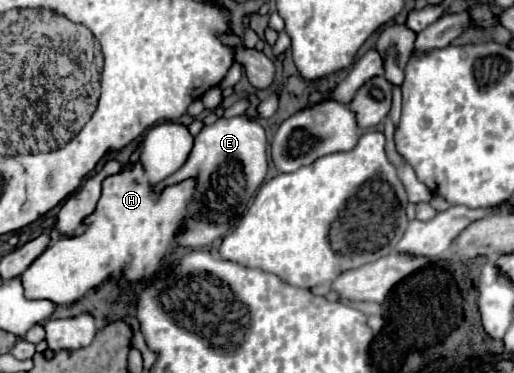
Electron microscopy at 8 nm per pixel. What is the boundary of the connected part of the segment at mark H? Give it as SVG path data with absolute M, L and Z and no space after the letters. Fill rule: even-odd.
M126 163L122 165L122 171L116 175L110 175L102 181L102 197L96 205L96 209L84 219L84 231L76 231L70 237L62 237L56 243L52 243L40 257L32 261L32 265L18 275L24 283L24 291L28 299L48 299L56 305L74 305L78 299L82 299L90 289L96 289L108 281L116 281L118 289L126 289L136 281L142 281L150 275L154 275L158 269L166 267L168 253L178 247L176 233L182 231L182 221L186 221L188 203L194 199L198 179L190 177L174 185L166 185L162 191L156 191L144 177L142 163Z

